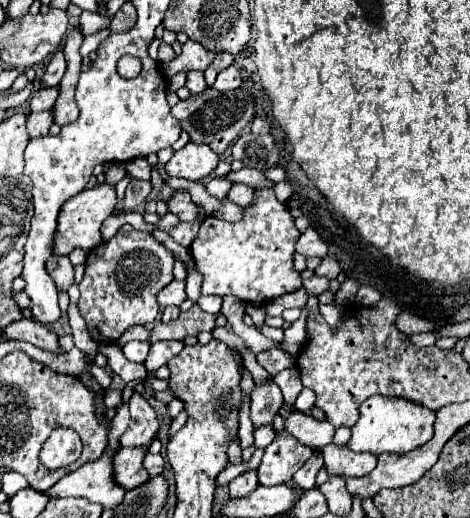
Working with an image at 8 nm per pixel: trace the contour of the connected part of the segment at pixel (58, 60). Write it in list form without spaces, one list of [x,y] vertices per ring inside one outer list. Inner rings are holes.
[[[56,52],[50,60],[50,64],[46,66],[46,72],[42,76],[42,88],[52,88],[52,86],[58,86],[62,76],[64,76],[64,70],[66,70],[66,62],[64,62],[64,54],[62,52]]]

